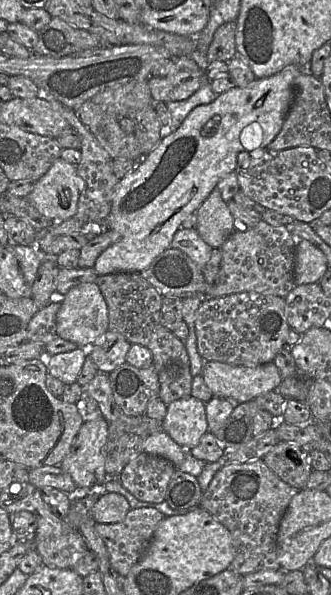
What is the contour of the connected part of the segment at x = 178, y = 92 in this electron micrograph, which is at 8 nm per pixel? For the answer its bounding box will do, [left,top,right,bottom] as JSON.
[147,56,211,102]

